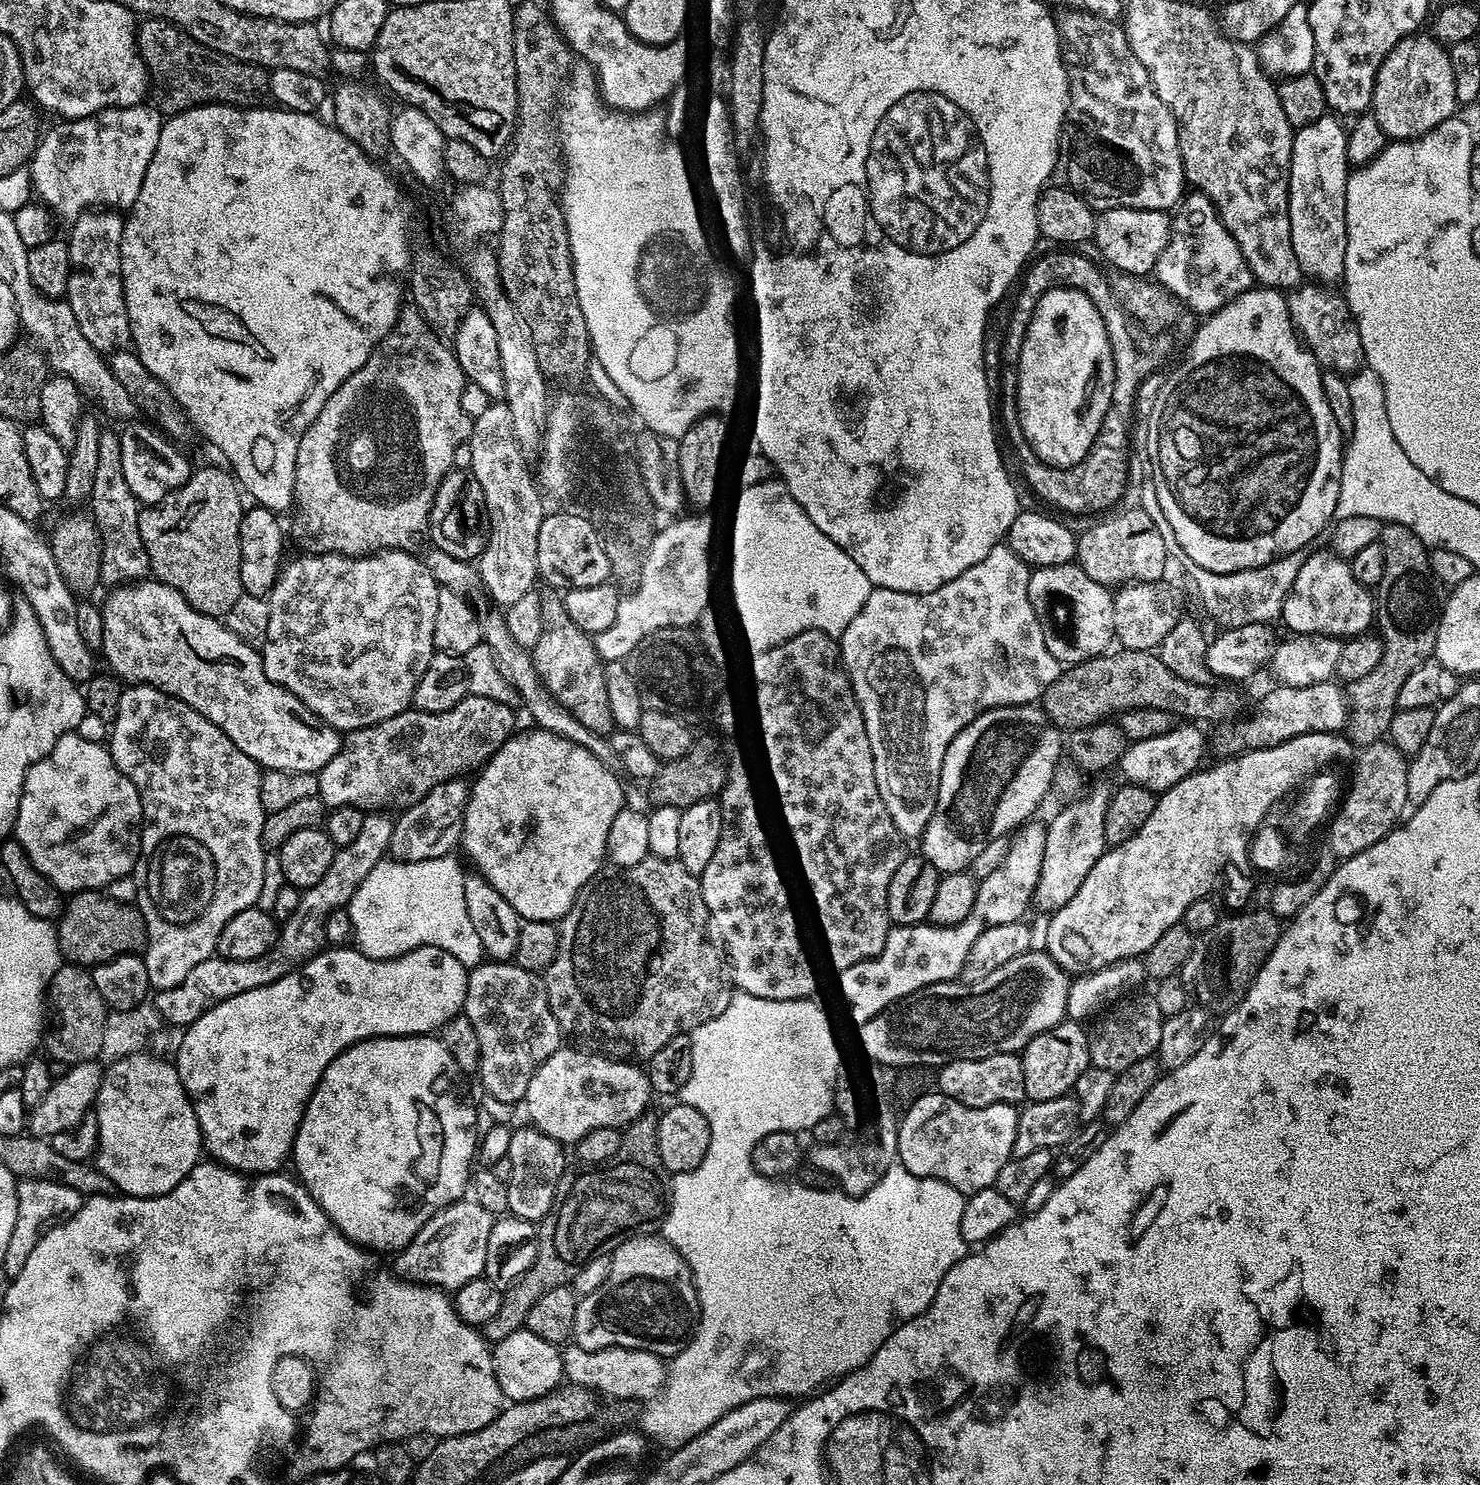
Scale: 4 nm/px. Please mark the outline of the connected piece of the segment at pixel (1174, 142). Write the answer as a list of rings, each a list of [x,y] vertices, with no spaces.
[[[1069,11],[1068,20],[1061,19],[1058,27],[1063,43],[1066,45],[1066,63],[1070,69],[1068,84],[1070,87],[1070,107],[1066,117],[1069,125],[1076,124],[1076,133],[1072,136],[1072,153],[1068,156],[1068,180],[1073,192],[1080,193],[1089,201],[1097,202],[1101,200],[1101,205],[1115,206],[1117,208],[1141,208],[1142,210],[1154,210],[1155,212],[1168,212],[1179,205],[1186,192],[1186,181],[1184,179],[1184,163],[1180,153],[1180,131],[1176,128],[1176,119],[1172,116],[1172,111],[1158,98],[1158,94],[1152,85],[1152,79],[1148,73],[1148,68],[1134,58],[1134,50],[1130,50],[1128,35],[1124,32],[1119,23],[1105,23],[1104,20],[1088,12]]]

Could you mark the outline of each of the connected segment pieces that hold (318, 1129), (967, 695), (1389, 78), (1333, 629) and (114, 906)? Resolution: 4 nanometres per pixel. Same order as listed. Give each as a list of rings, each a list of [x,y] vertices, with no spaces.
[[[432,1034],[373,1036],[371,1040],[350,1045],[342,1054],[338,1054],[338,1058],[334,1058],[334,1062],[330,1062],[330,1066],[326,1066],[314,1094],[304,1105],[302,1122],[292,1143],[290,1160],[291,1163],[296,1163],[295,1175],[304,1185],[304,1189],[316,1199],[320,1209],[336,1223],[340,1232],[349,1240],[380,1254],[399,1253],[416,1237],[420,1227],[436,1213],[437,1209],[444,1208],[453,1200],[461,1199],[465,1195],[470,1184],[470,1173],[474,1168],[471,1160],[474,1160],[478,1152],[478,1128],[476,1132],[478,1108],[468,1101],[468,1096],[464,1093],[464,1084],[460,1079],[462,1073],[454,1058],[450,1058],[450,1050],[446,1050],[440,1039]]]
[[[1001,542],[994,546],[994,550],[990,550],[990,554],[986,554],[986,558],[982,558],[982,562],[978,562],[974,566],[970,566],[970,570],[958,574],[958,578],[946,582],[946,586],[938,586],[929,592],[899,592],[889,588],[873,587],[870,598],[866,598],[862,610],[858,610],[858,614],[854,614],[854,622],[850,622],[850,626],[846,626],[844,633],[838,637],[840,658],[843,660],[845,668],[851,670],[852,660],[856,660],[858,654],[862,652],[864,660],[868,660],[867,672],[870,672],[870,682],[867,687],[871,691],[876,691],[882,700],[882,708],[885,712],[884,726],[888,738],[889,764],[886,788],[890,796],[890,791],[892,791],[893,797],[891,796],[891,799],[893,801],[896,799],[904,803],[904,809],[901,812],[897,811],[895,817],[896,828],[905,837],[919,837],[928,827],[938,802],[938,786],[942,778],[946,750],[950,750],[950,742],[954,742],[956,735],[966,726],[970,726],[970,722],[974,722],[974,718],[978,718],[989,708],[1005,708],[1011,704],[1030,704],[1039,701],[1048,687],[1060,677],[1062,665],[1054,658],[1054,654],[1050,654],[1050,650],[1046,648],[1046,638],[1042,634],[1040,619],[1030,602],[1030,594],[1028,593],[1029,571],[1029,564],[1022,558],[1018,558],[1016,551],[1008,547],[1007,543]]]
[[[1413,34],[1399,40],[1386,54],[1374,82],[1370,115],[1382,126],[1389,141],[1417,140],[1442,122],[1457,115],[1454,72],[1450,70],[1448,48],[1428,34]]]
[[[1335,551],[1316,552],[1305,555],[1302,566],[1298,570],[1298,578],[1294,578],[1292,589],[1284,599],[1282,624],[1292,634],[1318,634],[1319,636],[1363,636],[1374,624],[1374,596],[1369,588],[1354,576],[1351,563]]]
[[[103,891],[77,892],[67,897],[56,924],[56,937],[61,957],[67,963],[95,966],[116,956],[127,956],[146,944],[144,919],[131,903],[111,900]]]

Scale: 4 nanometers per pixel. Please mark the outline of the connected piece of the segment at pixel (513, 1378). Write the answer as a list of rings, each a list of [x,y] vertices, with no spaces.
[[[523,1327],[507,1338],[495,1341],[492,1348],[492,1365],[498,1378],[501,1397],[505,1401],[533,1400],[545,1396],[547,1392],[555,1392],[561,1383],[563,1372],[563,1355],[557,1345],[546,1342],[546,1338],[538,1338],[538,1334],[529,1332]]]

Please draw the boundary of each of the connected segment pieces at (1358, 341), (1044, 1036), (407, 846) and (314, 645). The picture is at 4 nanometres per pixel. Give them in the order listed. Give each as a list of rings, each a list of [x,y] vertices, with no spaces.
[[[1301,282],[1287,293],[1288,309],[1292,315],[1298,334],[1307,351],[1315,356],[1321,369],[1341,374],[1351,374],[1364,364],[1362,338],[1358,334],[1356,319],[1347,299],[1339,291],[1331,292],[1331,287],[1320,282]]]
[[[1069,1018],[1061,1020],[1050,1030],[1035,1036],[1020,1056],[1022,1074],[1026,1078],[1025,1097],[1033,1101],[1069,1095],[1075,1089],[1078,1078],[1090,1067],[1090,1058],[1085,1025]]]
[[[464,778],[447,780],[434,786],[434,790],[430,790],[418,802],[403,809],[394,820],[391,855],[398,860],[414,862],[449,855],[453,851],[452,847],[461,843],[464,834],[464,811],[468,805],[469,791],[469,781],[464,781]]]
[[[375,550],[360,556],[344,556],[341,552],[321,552],[300,556],[288,569],[277,575],[276,584],[267,597],[270,606],[270,630],[266,634],[266,642],[262,649],[264,673],[270,682],[290,690],[318,718],[322,718],[331,728],[347,734],[356,728],[365,728],[371,724],[382,722],[386,718],[394,718],[394,714],[409,711],[414,694],[414,686],[418,686],[418,678],[426,670],[434,647],[432,639],[435,632],[435,615],[438,611],[440,585],[434,582],[430,570],[426,570],[423,559],[408,550]]]

